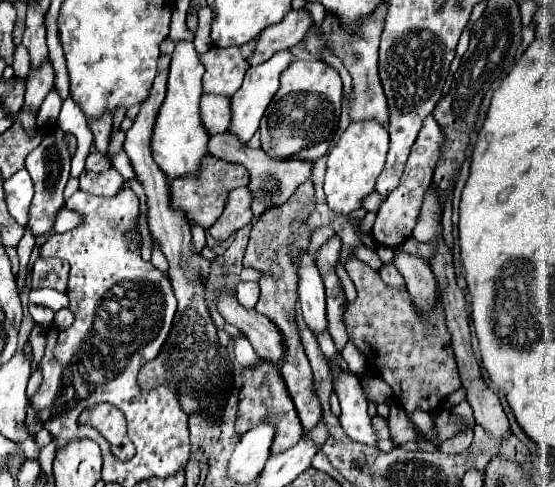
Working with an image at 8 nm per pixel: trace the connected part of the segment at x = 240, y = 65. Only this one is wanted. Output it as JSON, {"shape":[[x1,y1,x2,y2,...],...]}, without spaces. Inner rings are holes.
{"shape":[[250,41,242,47,216,47,212,45,206,53,200,55,200,63,204,65,204,93,226,95,232,97,244,79,250,63,248,59,256,51,256,41]]}

